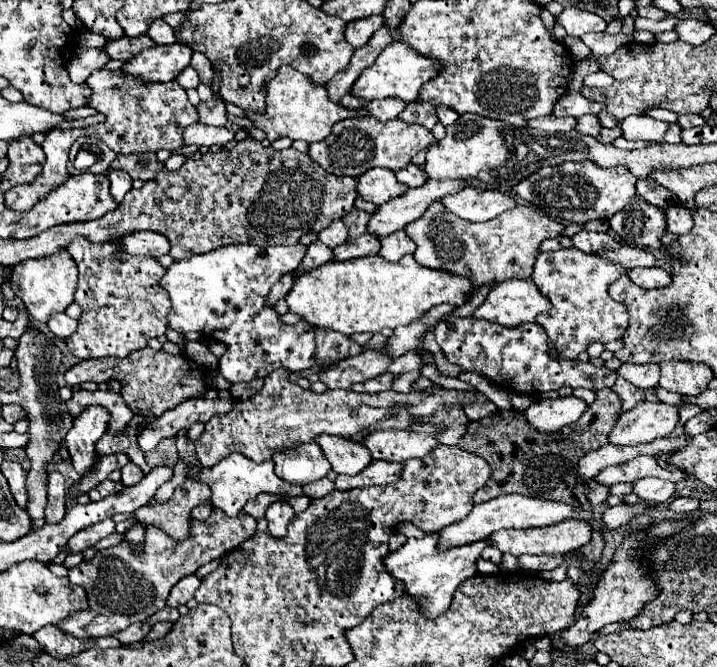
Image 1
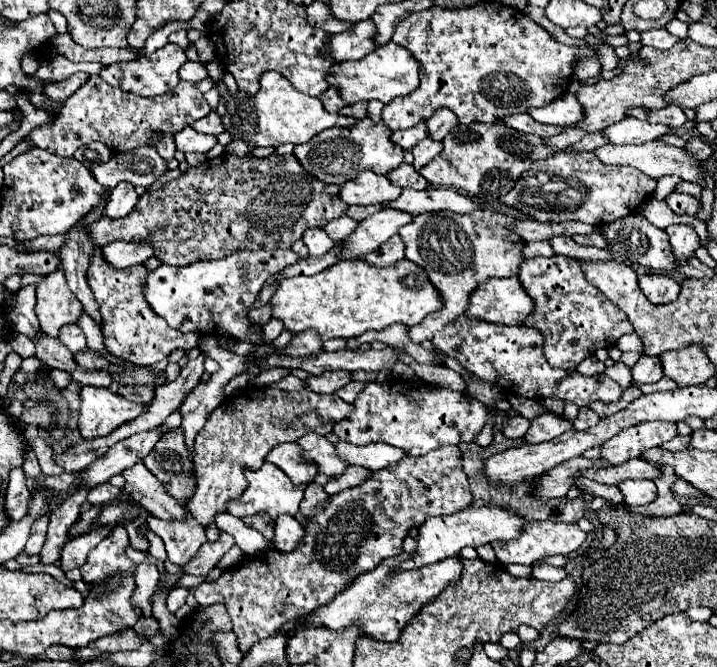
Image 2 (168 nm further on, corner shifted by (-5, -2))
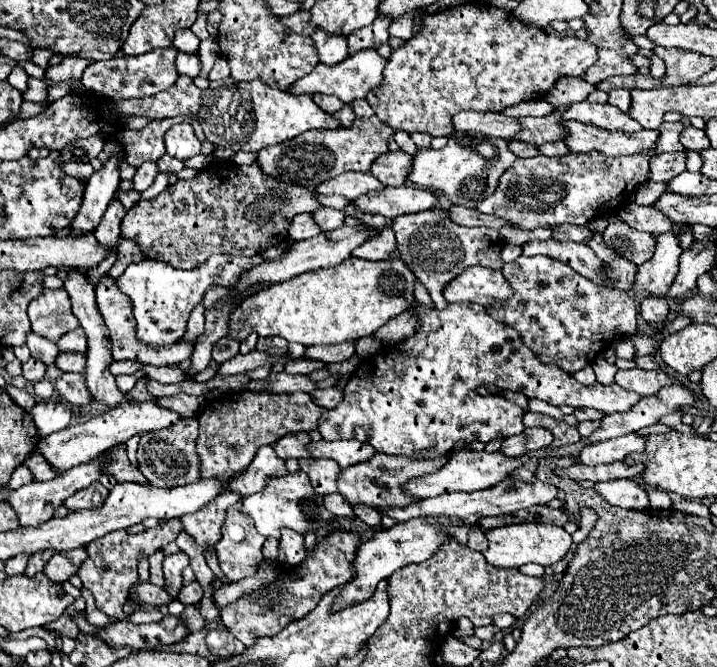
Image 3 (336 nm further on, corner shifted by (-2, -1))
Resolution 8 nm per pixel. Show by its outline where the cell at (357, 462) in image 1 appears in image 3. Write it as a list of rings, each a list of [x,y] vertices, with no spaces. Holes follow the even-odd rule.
[[[292,433],[292,435],[286,435],[280,441],[276,441],[272,447],[274,447],[276,455],[284,457],[284,459],[310,459],[310,453],[306,449],[308,443],[310,443],[308,433]]]

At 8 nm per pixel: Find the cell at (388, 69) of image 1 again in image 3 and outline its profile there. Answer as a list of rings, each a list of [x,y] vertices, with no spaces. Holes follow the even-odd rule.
[[[360,49],[358,53],[350,55],[348,59],[344,59],[342,63],[336,63],[336,65],[324,65],[324,63],[318,63],[316,69],[302,77],[300,81],[296,81],[290,91],[300,95],[300,93],[308,93],[308,95],[314,95],[314,93],[324,93],[324,95],[336,95],[340,101],[344,103],[352,103],[356,99],[364,99],[372,89],[376,89],[376,85],[380,85],[380,81],[384,79],[384,65],[386,65],[386,59],[376,51],[376,49]]]

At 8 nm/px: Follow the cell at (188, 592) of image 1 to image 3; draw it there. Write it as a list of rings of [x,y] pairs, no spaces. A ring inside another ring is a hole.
[[[150,581],[136,585],[136,587],[132,589],[132,595],[134,595],[138,601],[146,601],[146,603],[152,603],[152,605],[156,605],[156,607],[166,607],[166,605],[170,605],[170,601],[172,601],[172,597],[168,597],[166,589],[160,589],[160,587],[152,585]]]

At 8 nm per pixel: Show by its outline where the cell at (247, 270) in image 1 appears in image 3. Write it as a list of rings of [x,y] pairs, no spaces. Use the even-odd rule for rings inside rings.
[[[212,255],[208,261],[204,261],[202,265],[190,269],[190,271],[182,271],[182,269],[174,269],[168,263],[162,261],[150,261],[144,259],[140,263],[132,263],[126,267],[126,271],[118,277],[118,287],[122,293],[126,293],[132,299],[134,305],[134,317],[136,317],[136,337],[144,343],[150,345],[170,345],[176,343],[184,337],[186,333],[186,323],[190,313],[194,311],[194,307],[198,303],[202,303],[204,293],[214,287],[214,285],[222,285],[226,289],[232,289],[232,285],[236,285],[236,281],[240,281],[240,275],[260,263],[264,263],[268,259],[264,259],[262,255],[252,255],[252,257],[232,257],[232,255]]]

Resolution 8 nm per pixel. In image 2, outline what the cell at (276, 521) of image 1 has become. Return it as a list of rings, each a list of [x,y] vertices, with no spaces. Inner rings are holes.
[[[287,514],[283,518],[279,518],[279,522],[275,524],[275,538],[273,544],[279,552],[293,552],[295,546],[299,544],[299,540],[305,536],[305,528],[295,520],[295,518],[287,518]]]

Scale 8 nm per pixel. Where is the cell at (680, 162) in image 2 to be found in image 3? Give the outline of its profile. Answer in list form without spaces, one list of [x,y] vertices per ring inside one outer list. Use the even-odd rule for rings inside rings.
[[[566,121],[570,135],[564,139],[570,151],[590,153],[600,151],[608,157],[622,157],[632,153],[644,153],[656,149],[660,131],[638,131],[638,133],[608,133],[600,127],[582,125],[578,121]]]

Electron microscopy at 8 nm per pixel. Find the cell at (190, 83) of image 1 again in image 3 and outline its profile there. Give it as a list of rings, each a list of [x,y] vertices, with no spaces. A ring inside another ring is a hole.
[[[178,53],[176,69],[180,75],[188,75],[194,79],[200,73],[200,59],[196,55],[190,55],[190,53]]]

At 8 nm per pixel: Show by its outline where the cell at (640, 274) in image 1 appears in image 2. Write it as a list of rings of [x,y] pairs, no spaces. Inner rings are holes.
[[[645,274],[639,276],[639,288],[643,290],[643,294],[649,298],[651,304],[669,304],[679,296],[679,284],[669,278],[669,276],[661,276],[661,274]]]

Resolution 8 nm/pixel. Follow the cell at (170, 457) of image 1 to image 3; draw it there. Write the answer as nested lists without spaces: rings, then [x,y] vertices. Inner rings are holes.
[[[190,417],[190,419],[180,419],[176,425],[168,427],[168,429],[160,429],[160,431],[150,431],[144,433],[138,445],[138,469],[144,473],[144,477],[148,477],[148,481],[154,487],[160,489],[174,489],[180,485],[188,485],[194,483],[200,475],[200,459],[196,455],[196,447],[194,441],[198,437],[198,419]]]

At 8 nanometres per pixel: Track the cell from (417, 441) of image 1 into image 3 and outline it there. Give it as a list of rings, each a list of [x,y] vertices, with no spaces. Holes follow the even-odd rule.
[[[356,439],[350,441],[312,441],[308,451],[314,459],[334,459],[340,467],[350,467],[356,463],[368,461],[376,449],[368,443],[360,443]]]

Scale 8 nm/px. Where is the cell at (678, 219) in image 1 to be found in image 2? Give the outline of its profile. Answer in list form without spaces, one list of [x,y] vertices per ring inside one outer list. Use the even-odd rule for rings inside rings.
[[[673,224],[667,226],[665,232],[669,234],[669,244],[675,254],[675,264],[687,264],[687,260],[699,250],[699,236],[689,224]]]

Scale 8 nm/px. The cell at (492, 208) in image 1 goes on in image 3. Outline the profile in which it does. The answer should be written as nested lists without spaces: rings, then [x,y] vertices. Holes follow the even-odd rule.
[[[402,185],[384,187],[382,191],[372,191],[354,201],[354,205],[368,213],[380,213],[388,219],[408,213],[420,213],[438,205],[438,195],[426,189]]]

